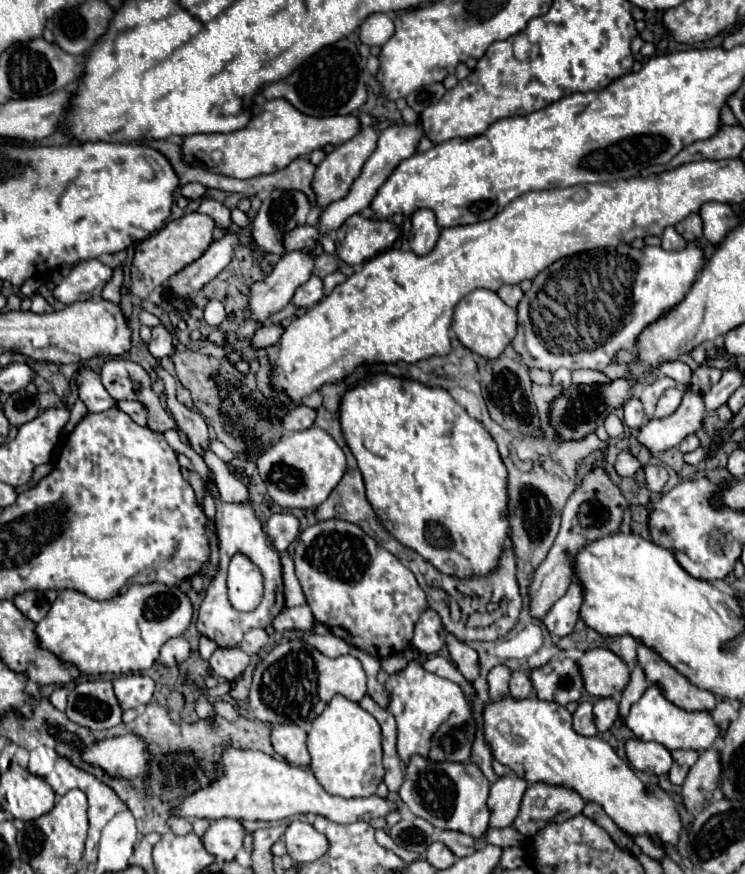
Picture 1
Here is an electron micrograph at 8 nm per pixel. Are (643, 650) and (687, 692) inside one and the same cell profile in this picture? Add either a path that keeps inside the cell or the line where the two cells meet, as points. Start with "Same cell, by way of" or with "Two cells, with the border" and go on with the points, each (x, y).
Same cell, by way of (667, 671)

